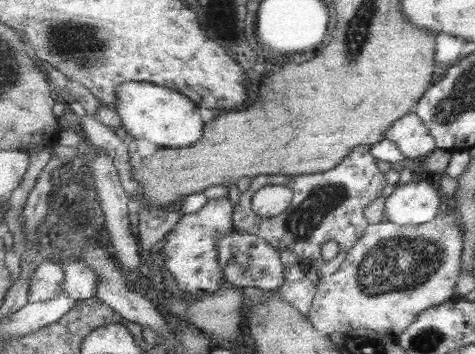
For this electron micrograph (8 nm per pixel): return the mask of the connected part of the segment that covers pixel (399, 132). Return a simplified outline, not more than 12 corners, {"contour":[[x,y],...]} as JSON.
{"contour":[[417,112],[393,123],[386,139],[406,159],[429,155],[436,139]]}

